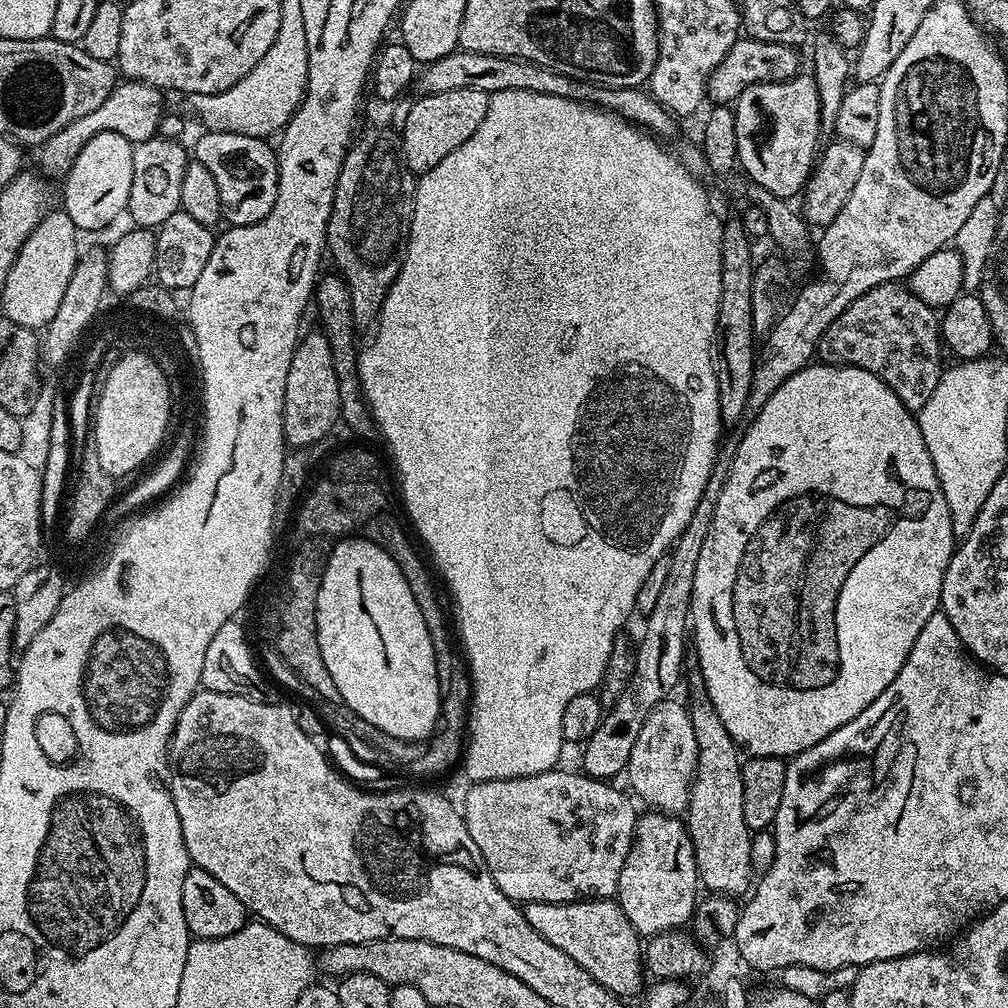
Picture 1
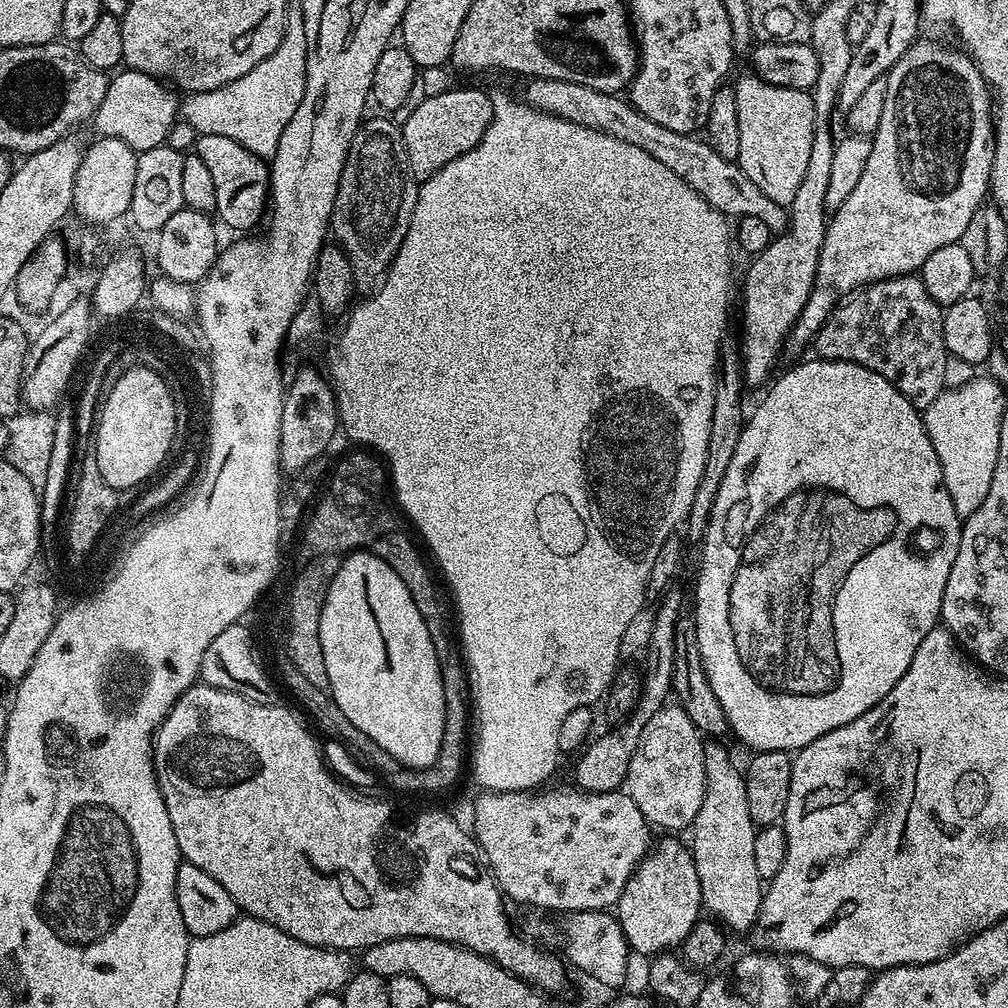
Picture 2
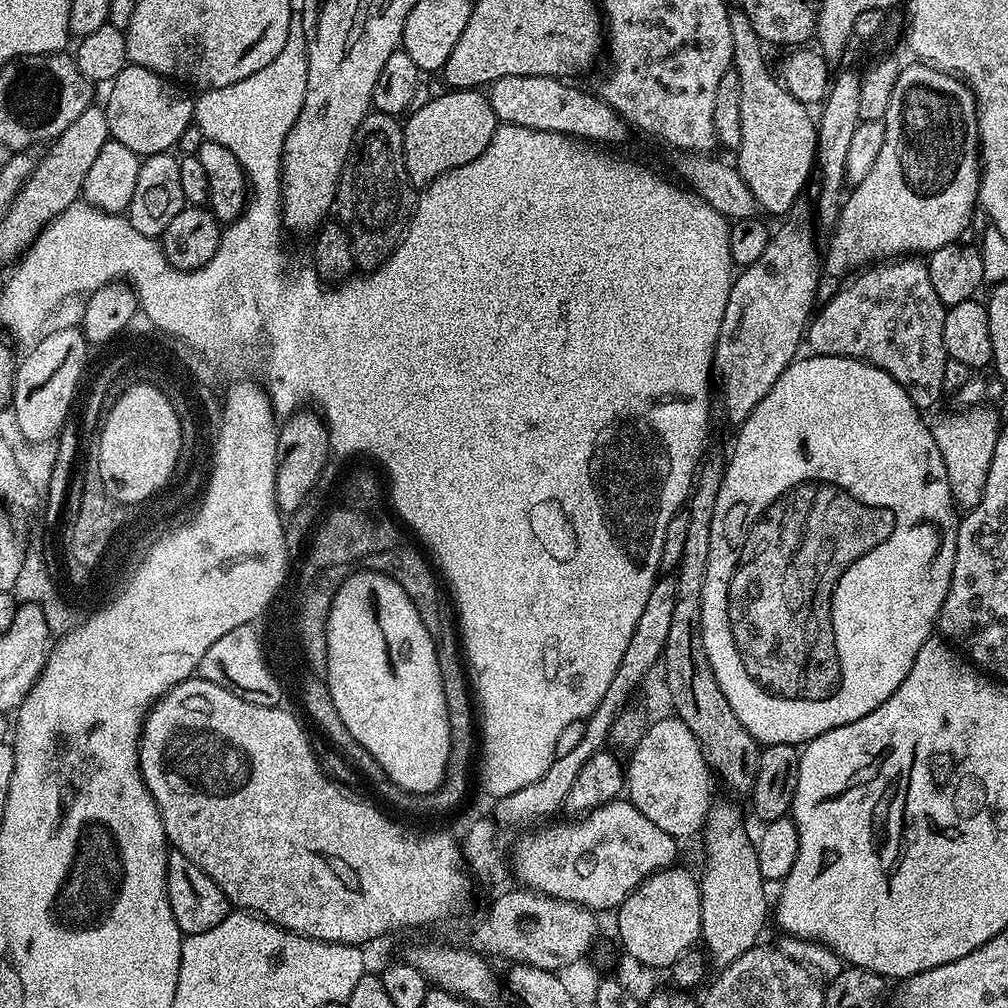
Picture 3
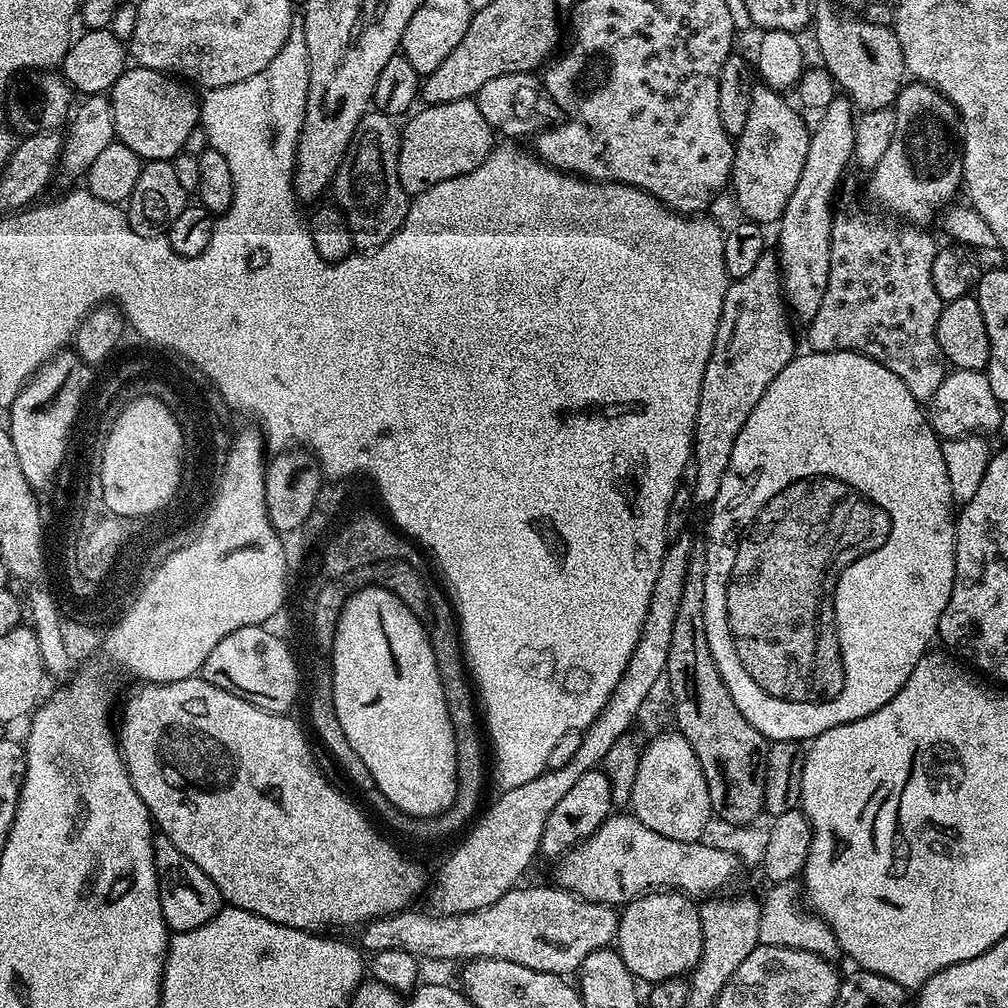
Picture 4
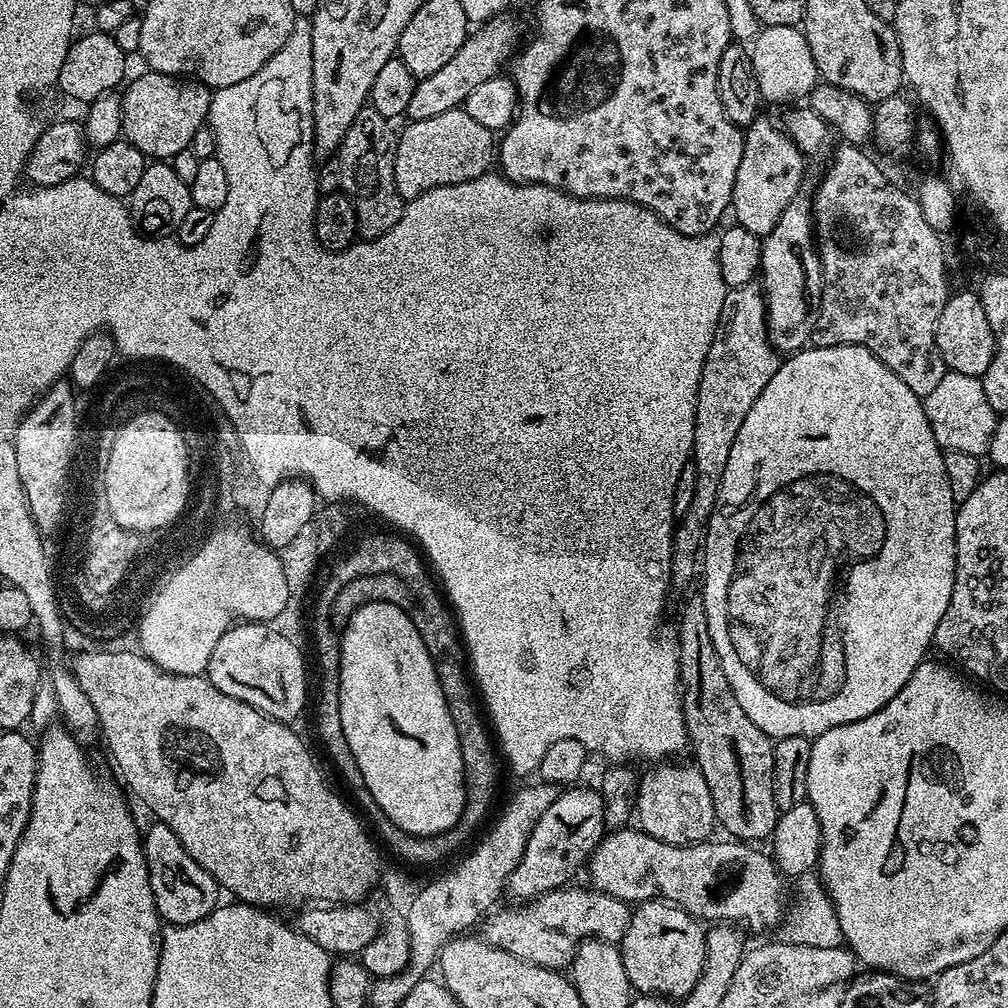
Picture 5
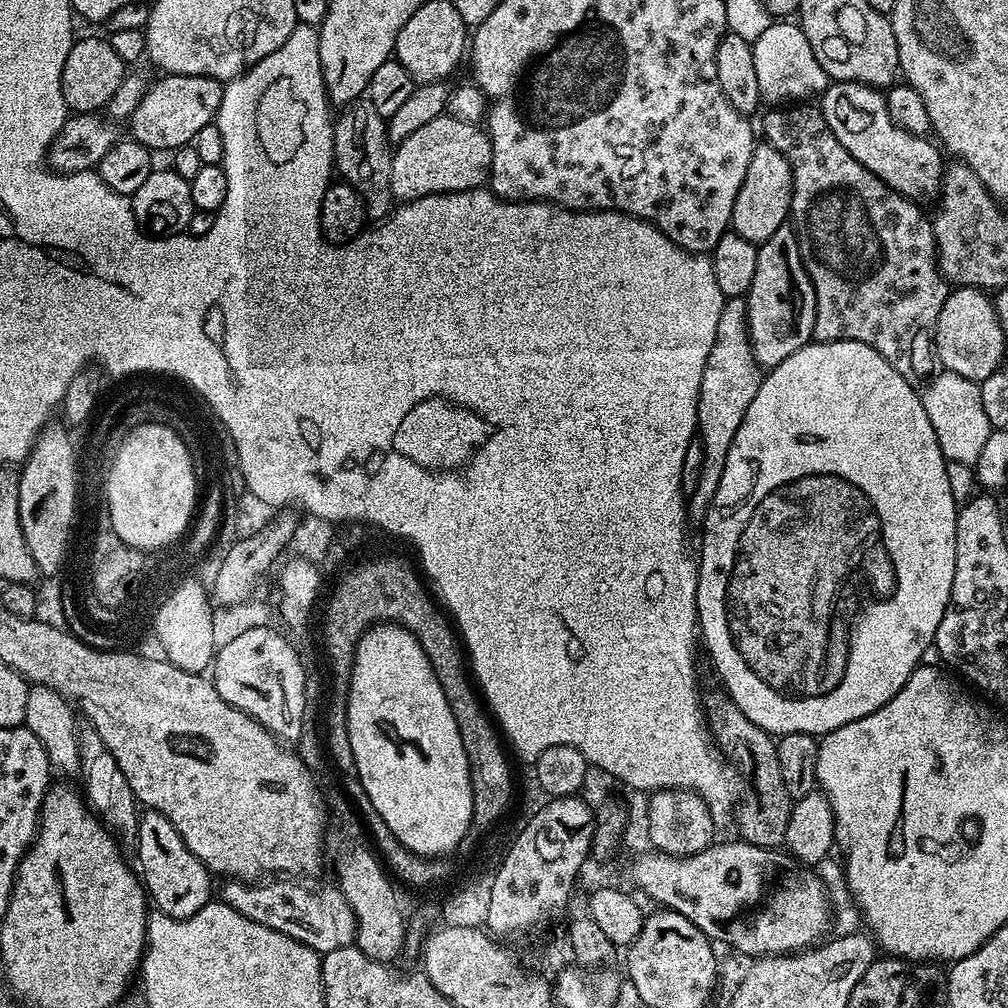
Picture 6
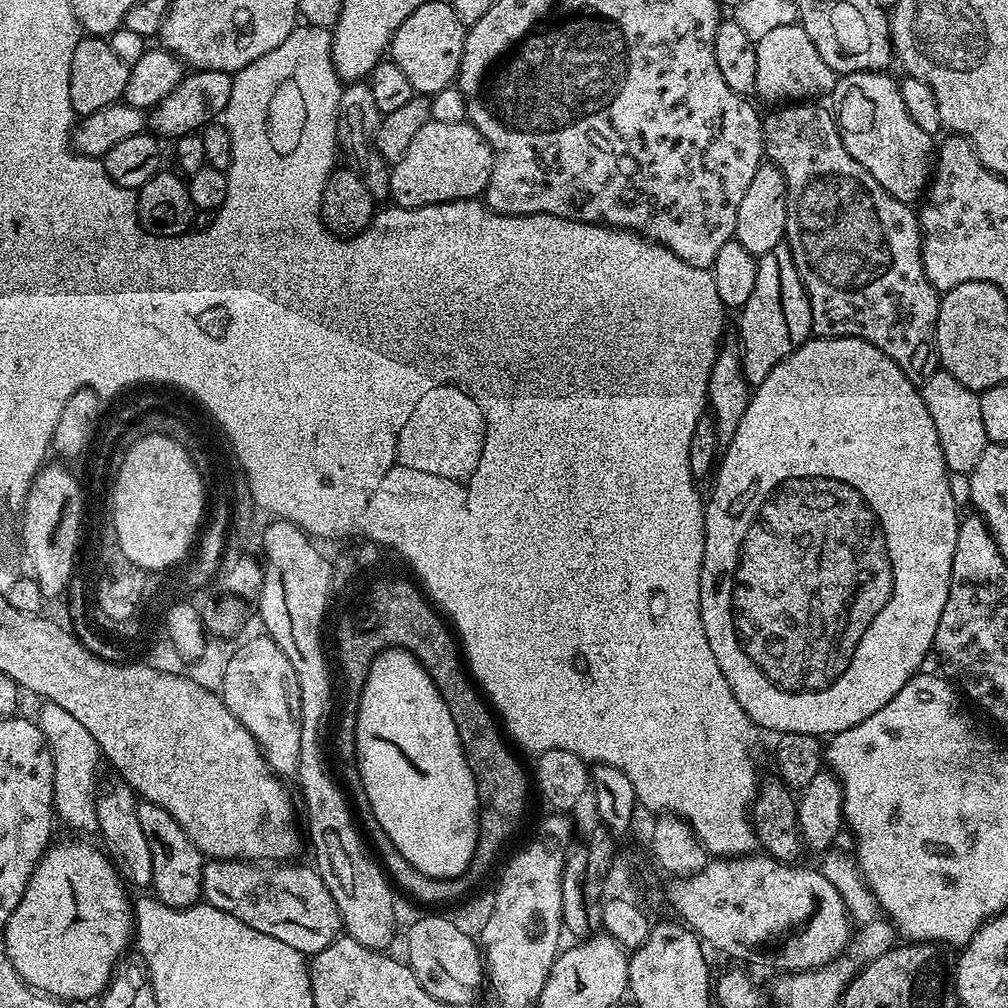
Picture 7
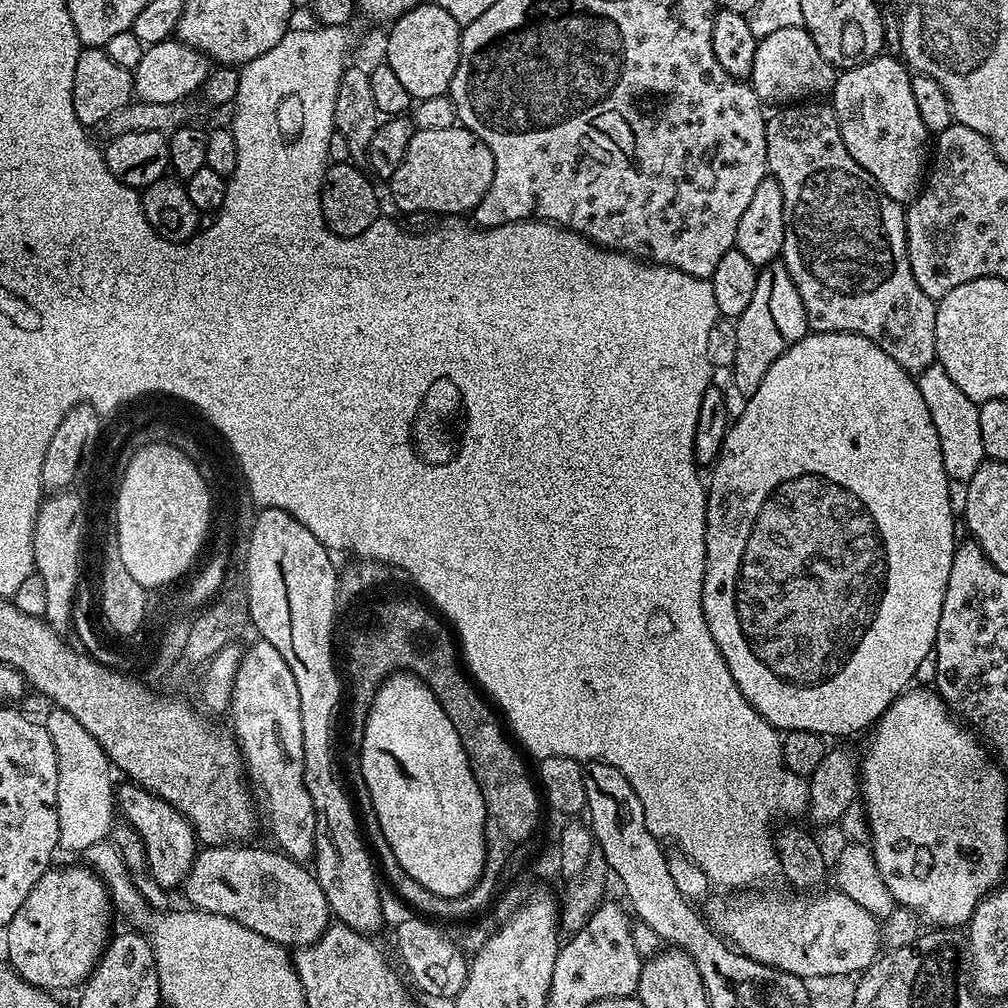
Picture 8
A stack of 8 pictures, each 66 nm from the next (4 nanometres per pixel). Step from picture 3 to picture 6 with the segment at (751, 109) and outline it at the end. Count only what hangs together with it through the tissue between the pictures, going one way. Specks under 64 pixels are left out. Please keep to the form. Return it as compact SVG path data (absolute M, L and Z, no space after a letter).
M757 143L754 154L750 158L750 170L746 170L746 178L742 182L742 190L738 190L738 198L734 198L731 231L738 233L746 242L761 245L774 234L774 230L785 227L792 210L792 167L777 148L770 143Z

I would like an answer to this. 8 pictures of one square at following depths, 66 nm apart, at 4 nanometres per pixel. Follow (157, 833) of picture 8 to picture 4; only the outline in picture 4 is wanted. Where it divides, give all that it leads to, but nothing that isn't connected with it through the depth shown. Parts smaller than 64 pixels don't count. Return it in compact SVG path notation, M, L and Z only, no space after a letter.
M163 834L157 835L152 845L158 894L162 902L162 918L167 922L169 929L173 933L185 932L210 922L210 918L219 914L222 907L218 886L214 886L214 882L210 882L210 878L206 878L206 874L202 874L202 870L198 870L198 866L194 866L194 862L190 862L190 858L186 858L186 854L182 854L182 850L178 850L178 846L170 842L170 838Z

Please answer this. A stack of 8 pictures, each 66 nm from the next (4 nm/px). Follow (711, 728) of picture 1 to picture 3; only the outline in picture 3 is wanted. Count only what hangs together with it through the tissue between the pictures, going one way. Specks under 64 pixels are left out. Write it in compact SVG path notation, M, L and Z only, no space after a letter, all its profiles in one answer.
M713 803L702 829L703 836L704 877L701 875L698 880L700 935L707 959L711 963L713 960L716 966L723 966L756 947L764 923L770 920L770 896L768 900L764 893L766 881L762 878L762 870L758 870L756 846L750 840L748 844L744 816L738 805Z

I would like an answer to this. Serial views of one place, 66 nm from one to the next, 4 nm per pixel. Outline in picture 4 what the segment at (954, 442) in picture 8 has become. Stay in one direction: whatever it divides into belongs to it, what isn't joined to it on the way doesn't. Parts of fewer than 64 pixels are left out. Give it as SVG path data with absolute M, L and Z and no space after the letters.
M957 368L945 375L934 398L927 401L926 415L937 436L944 440L956 440L959 436L995 433L1000 426L1002 405L998 398L994 398L994 390L990 390L987 371Z

